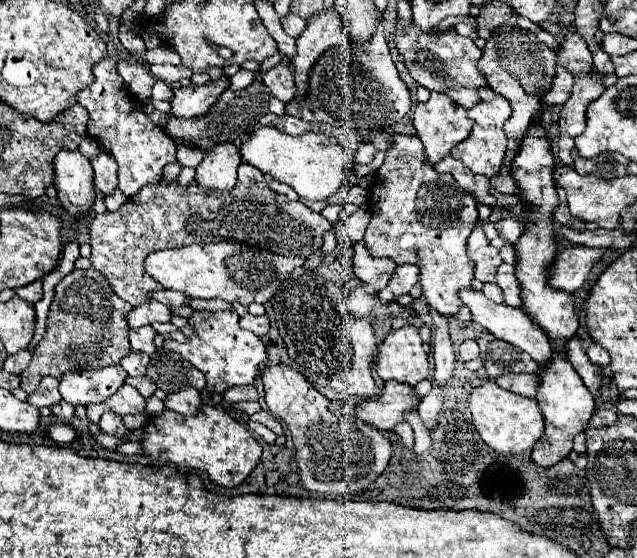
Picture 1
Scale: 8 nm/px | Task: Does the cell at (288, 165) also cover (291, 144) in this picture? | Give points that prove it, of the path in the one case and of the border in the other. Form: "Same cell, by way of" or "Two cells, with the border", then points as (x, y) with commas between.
Same cell, by way of (292, 165)

